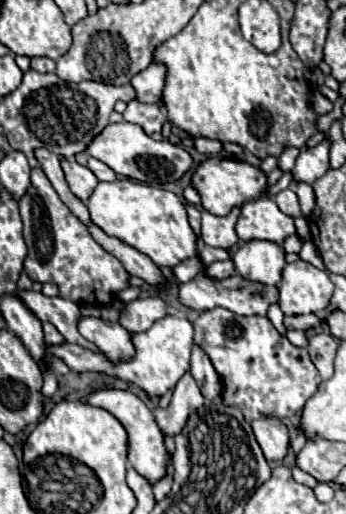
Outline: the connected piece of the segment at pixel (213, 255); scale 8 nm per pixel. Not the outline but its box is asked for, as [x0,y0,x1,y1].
[201,245,229,265]

